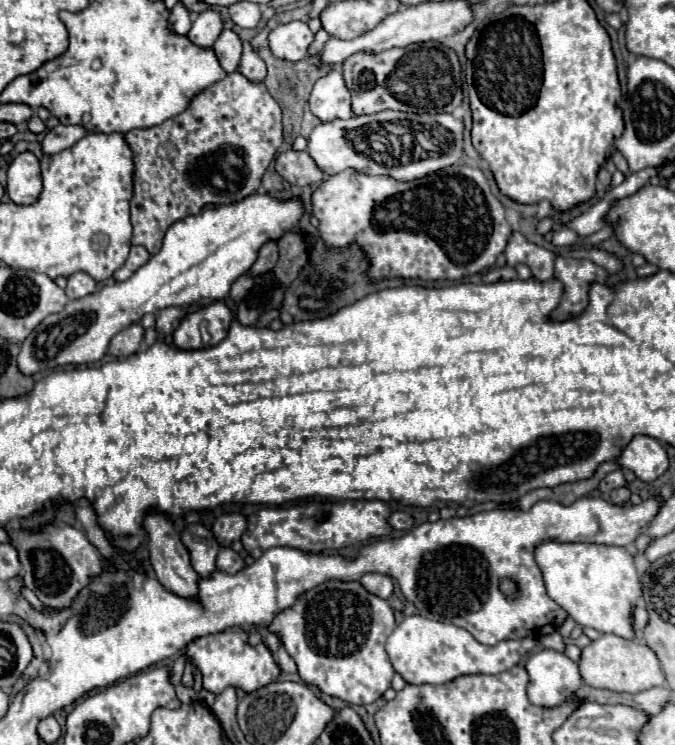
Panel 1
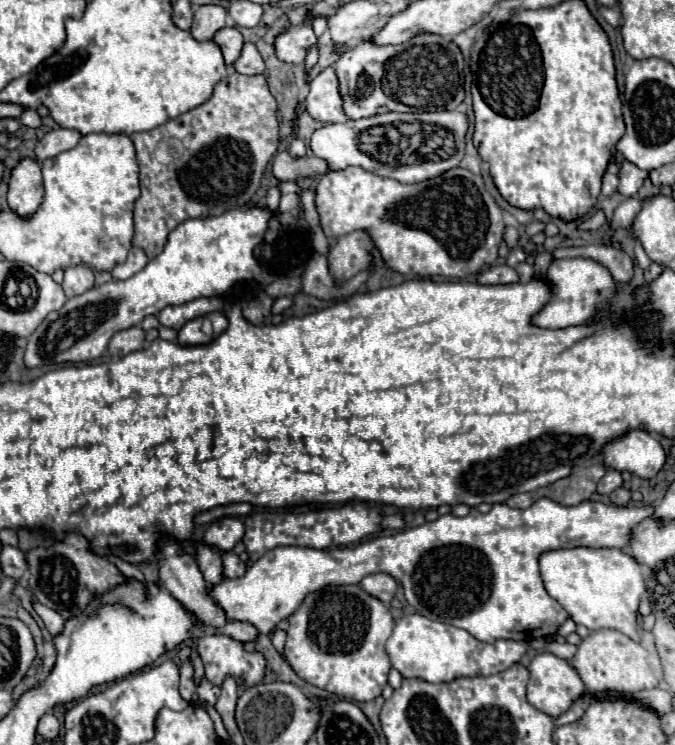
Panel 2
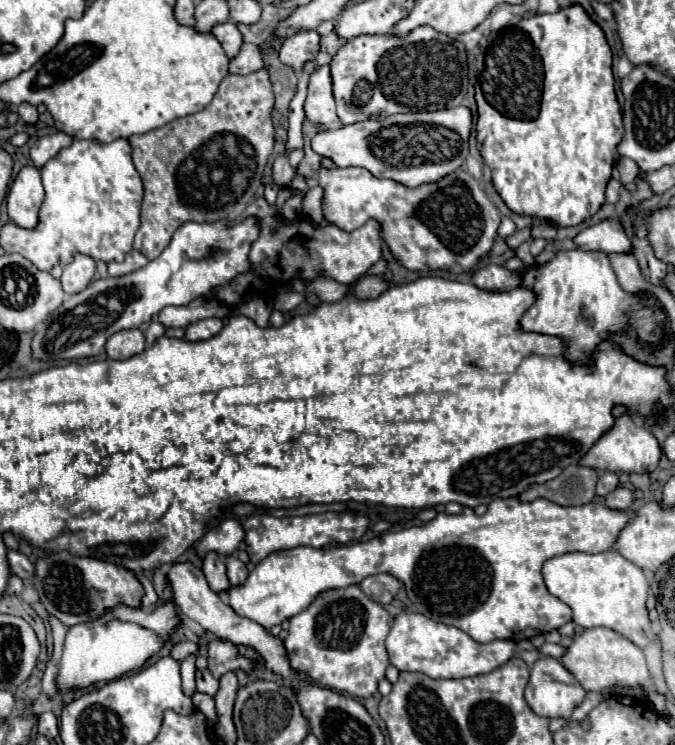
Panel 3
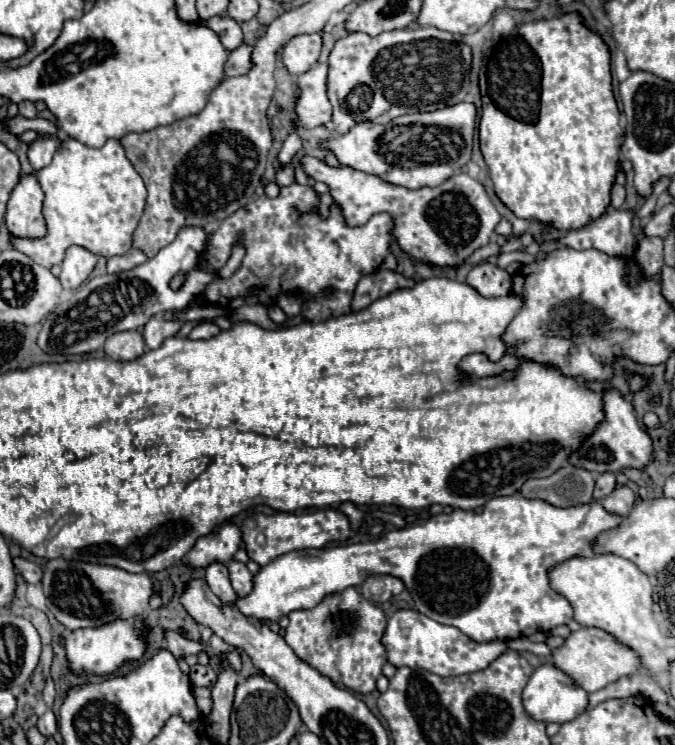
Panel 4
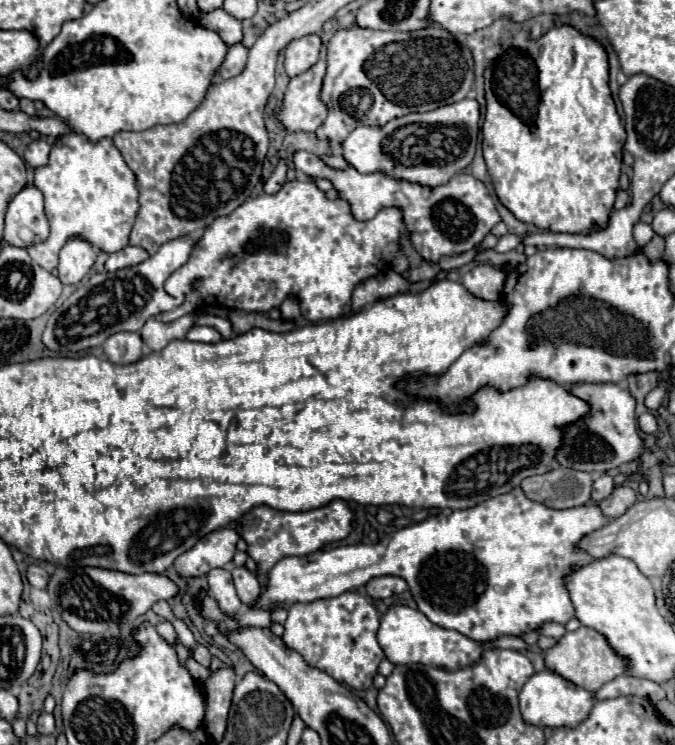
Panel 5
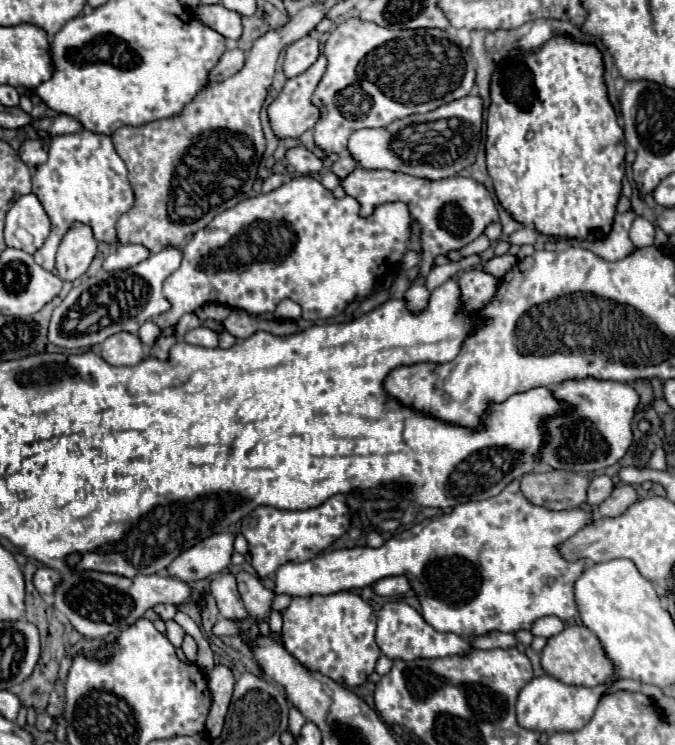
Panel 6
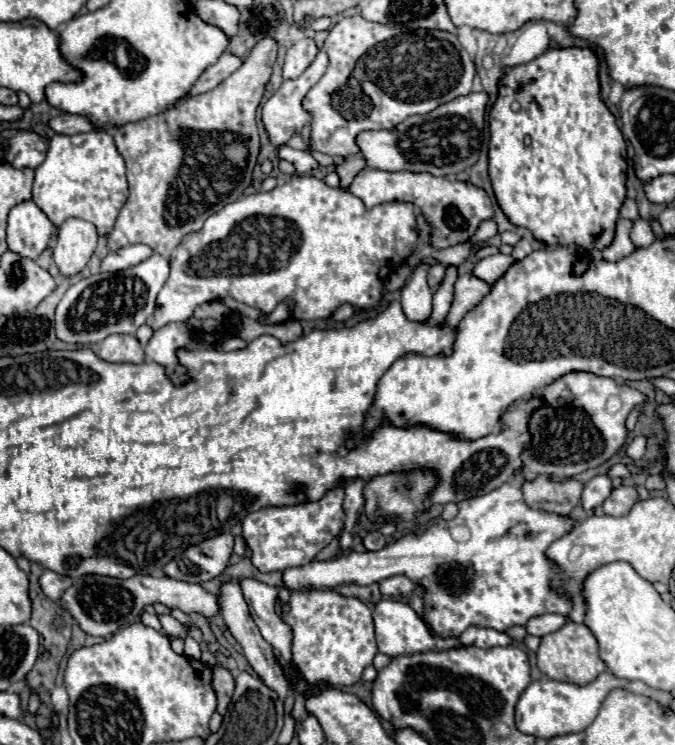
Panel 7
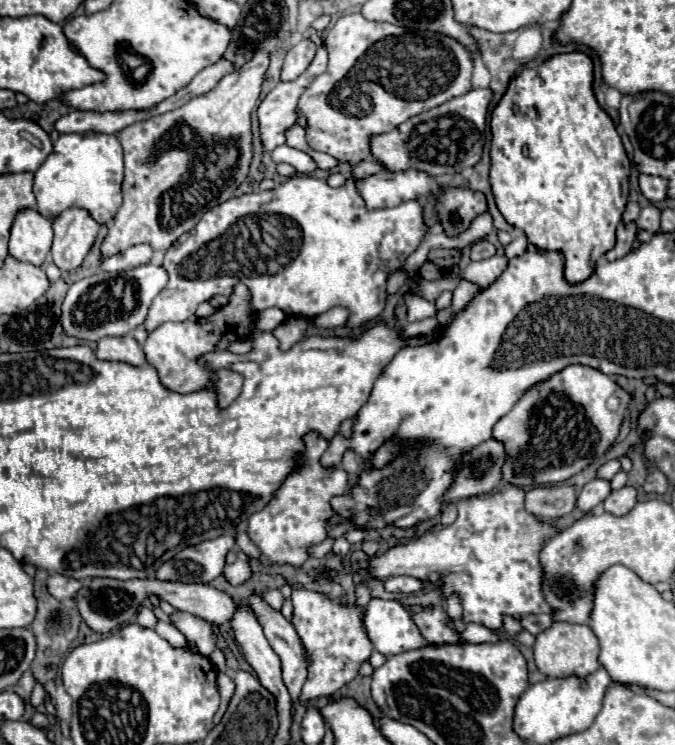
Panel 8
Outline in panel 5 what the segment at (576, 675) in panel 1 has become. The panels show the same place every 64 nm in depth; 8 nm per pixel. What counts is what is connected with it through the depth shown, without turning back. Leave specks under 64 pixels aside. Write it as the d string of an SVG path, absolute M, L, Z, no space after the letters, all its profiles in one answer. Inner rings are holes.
M552 670L536 672L524 684L524 688L520 692L522 718L524 718L524 722L534 724L534 726L552 726L552 728L576 726L576 724L580 724L580 720L584 720L584 716L588 716L592 706L594 706L594 698L588 690L574 686L572 682L568 682L566 678L562 678L560 674L556 674Z

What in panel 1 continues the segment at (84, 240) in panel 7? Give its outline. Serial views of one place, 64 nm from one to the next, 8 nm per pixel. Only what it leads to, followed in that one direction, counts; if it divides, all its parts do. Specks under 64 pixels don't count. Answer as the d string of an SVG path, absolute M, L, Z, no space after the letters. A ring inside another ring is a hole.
M76 272L68 278L68 286L66 286L66 296L70 300L78 300L78 298L84 298L84 296L90 296L94 294L98 288L96 288L96 282L84 274L84 272Z

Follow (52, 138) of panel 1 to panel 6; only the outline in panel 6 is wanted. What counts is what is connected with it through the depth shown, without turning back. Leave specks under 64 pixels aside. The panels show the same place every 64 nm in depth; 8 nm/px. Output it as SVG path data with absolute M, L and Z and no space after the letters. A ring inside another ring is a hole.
M26 140L18 152L18 156L24 160L28 166L40 166L48 158L48 146L40 140Z

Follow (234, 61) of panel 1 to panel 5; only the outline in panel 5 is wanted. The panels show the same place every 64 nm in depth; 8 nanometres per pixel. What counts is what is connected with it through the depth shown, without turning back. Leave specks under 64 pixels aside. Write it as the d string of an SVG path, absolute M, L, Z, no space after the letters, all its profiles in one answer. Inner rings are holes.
M224 10L200 14L200 24L208 30L214 30L228 46L242 42L242 22L234 16L228 16L228 12Z

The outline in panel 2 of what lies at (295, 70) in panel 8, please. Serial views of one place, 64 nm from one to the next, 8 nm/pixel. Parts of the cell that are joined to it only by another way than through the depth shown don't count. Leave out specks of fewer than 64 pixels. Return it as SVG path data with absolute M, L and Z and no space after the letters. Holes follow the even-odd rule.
M300 24L300 26L292 26L288 30L284 30L282 34L276 36L274 40L274 48L276 48L276 56L282 62L290 62L290 64L302 64L306 58L308 48L316 42L316 36L312 32L310 24Z

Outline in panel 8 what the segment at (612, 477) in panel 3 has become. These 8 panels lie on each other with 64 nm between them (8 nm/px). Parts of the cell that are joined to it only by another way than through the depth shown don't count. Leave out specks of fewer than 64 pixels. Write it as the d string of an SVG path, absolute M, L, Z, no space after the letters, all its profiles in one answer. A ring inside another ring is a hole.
M594 478L594 480L590 480L590 482L582 488L582 492L578 494L578 508L580 508L582 512L590 512L594 506L602 504L602 502L608 498L610 492L612 492L612 488L610 488L610 482L608 482L608 480L604 480L604 478Z

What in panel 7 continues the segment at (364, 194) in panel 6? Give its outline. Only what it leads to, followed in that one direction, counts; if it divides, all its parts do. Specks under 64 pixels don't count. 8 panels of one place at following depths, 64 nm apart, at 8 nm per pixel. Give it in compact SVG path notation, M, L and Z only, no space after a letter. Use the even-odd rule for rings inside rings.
M364 168L356 174L348 192L358 196L366 208L374 208L376 204L394 200L414 204L416 208L420 208L420 212L432 226L430 246L436 250L468 242L484 220L494 218L494 208L488 194L482 188L474 186L472 182L462 182L462 180L448 180L414 172L384 172L384 170ZM420 264L420 268L414 270L410 282L402 288L402 308L408 320L424 320L432 312L432 290L426 284L428 264Z

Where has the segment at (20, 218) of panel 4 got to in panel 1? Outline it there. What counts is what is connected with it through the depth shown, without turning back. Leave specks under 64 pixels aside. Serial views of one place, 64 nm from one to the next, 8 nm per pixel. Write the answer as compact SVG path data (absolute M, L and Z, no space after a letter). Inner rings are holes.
M32 152L18 154L8 168L8 196L14 204L32 204L42 192L40 162Z

